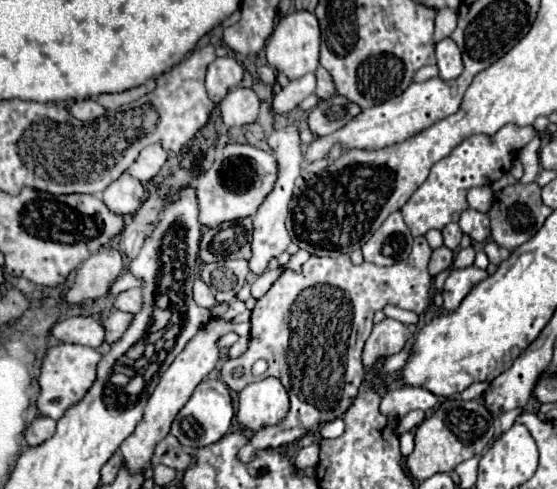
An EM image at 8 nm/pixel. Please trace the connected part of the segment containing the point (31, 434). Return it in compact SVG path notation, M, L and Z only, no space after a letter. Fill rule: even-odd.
M36 416L26 430L26 440L30 446L40 446L44 444L44 440L50 440L54 432L56 432L56 422L52 418Z

